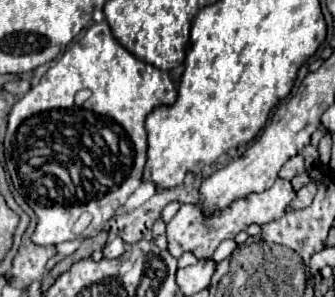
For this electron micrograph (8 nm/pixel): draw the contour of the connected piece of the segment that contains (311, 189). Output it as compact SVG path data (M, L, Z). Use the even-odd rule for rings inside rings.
M312 180L310 184L306 184L302 190L298 190L298 196L296 200L290 204L292 210L298 210L298 208L306 208L310 206L310 202L314 200L314 194L318 192L318 180Z

